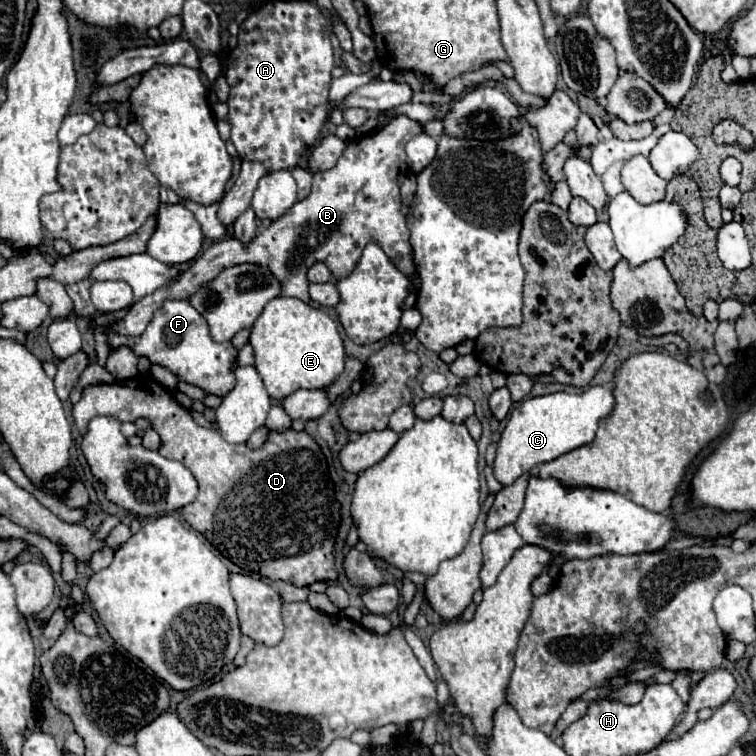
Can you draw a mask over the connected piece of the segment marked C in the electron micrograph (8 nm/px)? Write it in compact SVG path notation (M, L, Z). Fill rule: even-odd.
M595 385L581 395L571 393L551 393L543 397L525 399L513 409L509 421L499 437L497 455L493 461L495 479L507 487L523 473L531 473L545 461L553 461L563 453L569 453L589 441L593 441L597 425L613 409L613 389L605 385Z

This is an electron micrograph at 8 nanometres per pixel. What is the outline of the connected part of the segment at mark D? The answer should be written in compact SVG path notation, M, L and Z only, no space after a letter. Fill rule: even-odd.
M137 375L127 381L115 383L99 383L87 385L81 391L79 403L73 405L73 419L81 435L87 433L87 425L97 415L111 415L119 421L133 421L133 419L149 419L151 427L161 437L159 453L163 457L181 461L199 483L199 495L195 501L187 503L181 509L181 517L203 533L207 541L227 559L231 559L241 569L255 571L271 581L289 581L295 587L307 587L315 581L335 581L337 571L333 563L333 543L337 535L337 527L341 523L339 503L335 499L335 487L327 473L327 461L319 449L319 445L309 437L305 431L295 433L287 429L283 433L269 431L267 441L259 449L249 449L245 445L231 445L227 443L217 429L205 429L195 423L191 411L179 405L173 393L163 387L161 383L153 381L149 375Z

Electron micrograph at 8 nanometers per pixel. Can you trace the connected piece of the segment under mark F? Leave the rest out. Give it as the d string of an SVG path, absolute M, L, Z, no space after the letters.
M165 301L161 309L157 309L149 329L141 337L109 337L109 345L129 345L135 355L145 355L151 363L167 367L179 381L201 387L205 393L213 393L223 397L233 389L233 369L231 363L237 357L237 351L231 343L215 343L209 335L207 321L189 301Z

